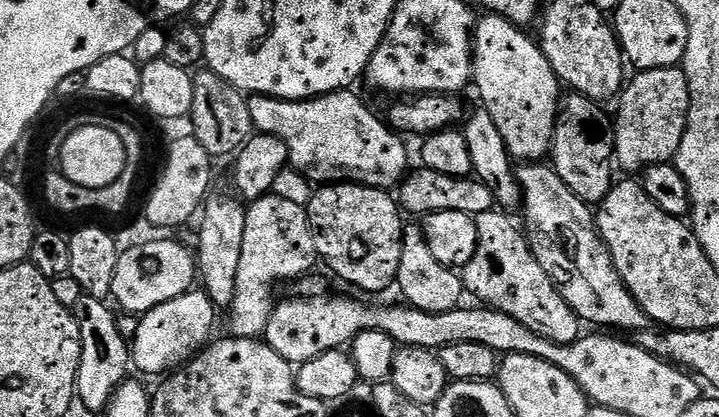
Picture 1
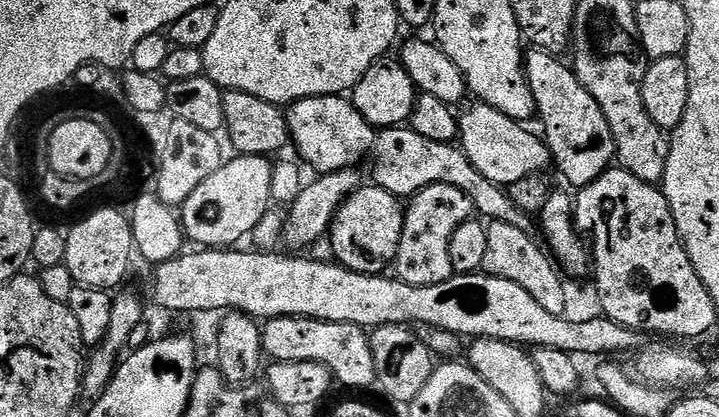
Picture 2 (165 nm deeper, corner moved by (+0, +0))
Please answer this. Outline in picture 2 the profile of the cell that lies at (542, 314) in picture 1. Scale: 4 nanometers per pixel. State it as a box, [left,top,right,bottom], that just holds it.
[483,222,568,315]

